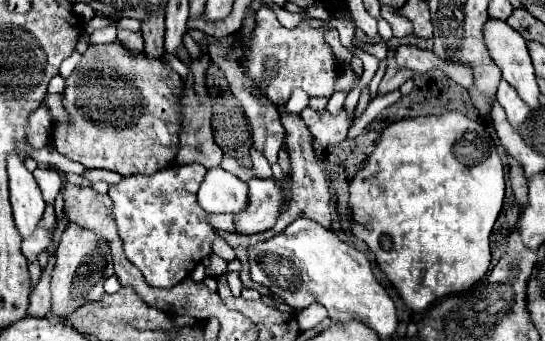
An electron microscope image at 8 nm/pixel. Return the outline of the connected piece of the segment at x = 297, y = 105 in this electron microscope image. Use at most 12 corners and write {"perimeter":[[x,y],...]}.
{"perimeter":[[300,88],[291,99],[278,106],[279,113],[300,114],[309,105],[310,97]]}

